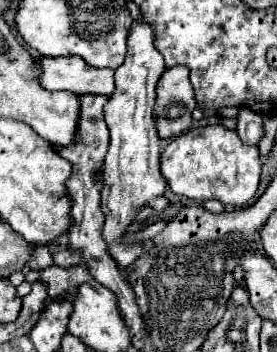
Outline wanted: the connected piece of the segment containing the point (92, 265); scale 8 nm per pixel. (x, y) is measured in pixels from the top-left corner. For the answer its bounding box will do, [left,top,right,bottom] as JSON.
[55,94,145,336]

